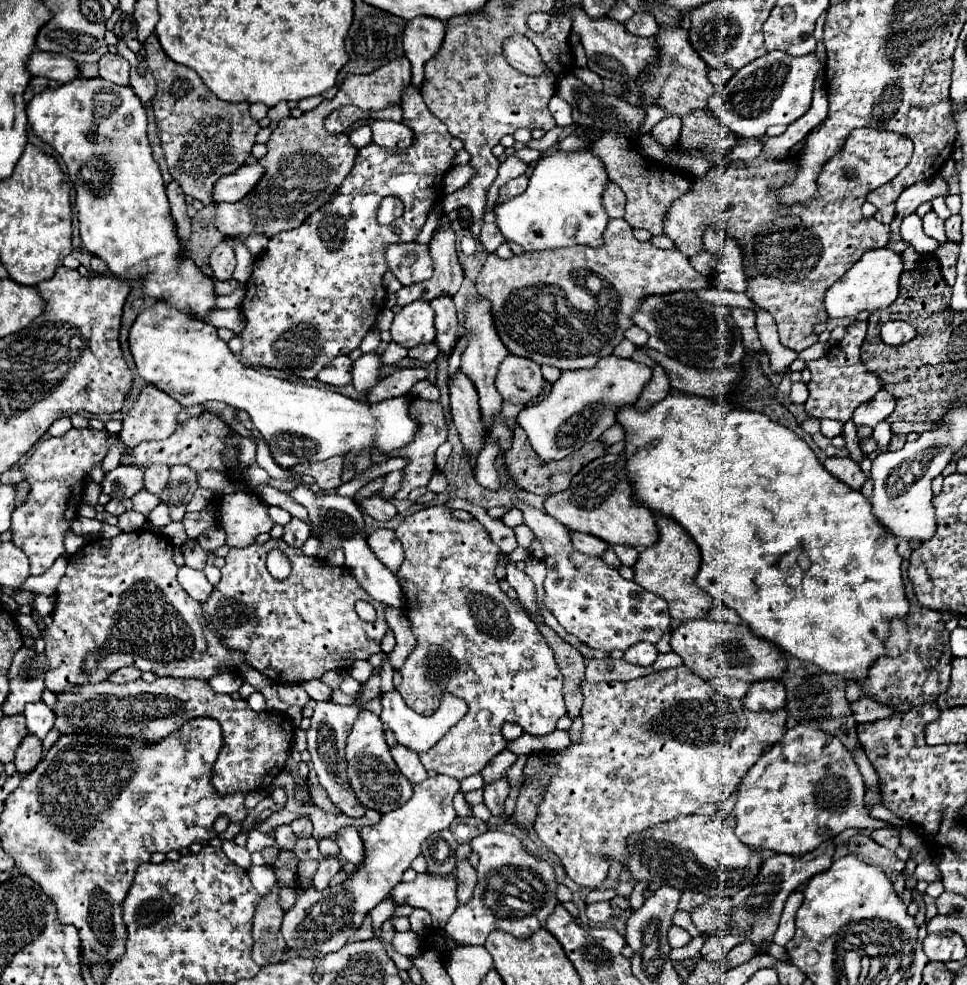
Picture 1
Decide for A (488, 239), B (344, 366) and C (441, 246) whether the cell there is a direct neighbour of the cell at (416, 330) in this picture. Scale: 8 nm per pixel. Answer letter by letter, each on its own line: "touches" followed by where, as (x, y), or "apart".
A: apart
B: apart
C: touches (416, 300)

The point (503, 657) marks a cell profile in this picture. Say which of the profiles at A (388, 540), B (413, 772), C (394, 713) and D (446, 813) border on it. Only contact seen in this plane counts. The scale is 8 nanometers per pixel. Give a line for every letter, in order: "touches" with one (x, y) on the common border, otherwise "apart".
A: touches (402, 549)
B: touches (421, 762)
C: touches (434, 712)
D: touches (449, 776)

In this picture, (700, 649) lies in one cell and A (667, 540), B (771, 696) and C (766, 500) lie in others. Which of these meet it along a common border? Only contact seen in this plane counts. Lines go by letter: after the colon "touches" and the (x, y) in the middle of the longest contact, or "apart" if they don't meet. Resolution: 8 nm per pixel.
A: touches (694, 618)
B: touches (766, 680)
C: touches (762, 638)

